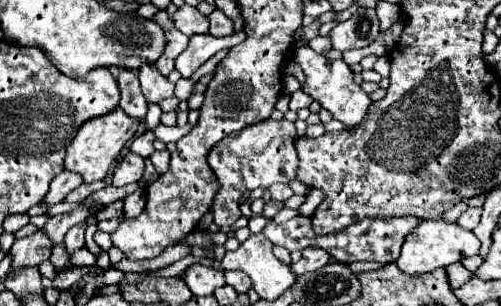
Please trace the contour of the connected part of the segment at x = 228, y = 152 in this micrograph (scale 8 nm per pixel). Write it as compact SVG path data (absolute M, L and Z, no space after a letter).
M283 118L279 122L263 120L255 126L243 128L235 134L229 134L211 148L207 156L207 164L211 166L219 182L219 190L213 198L213 208L211 208L213 222L217 226L229 228L237 222L237 218L241 216L239 204L243 194L255 188L269 188L275 182L291 182L295 178L299 168L295 140L297 140L297 132L293 122Z

